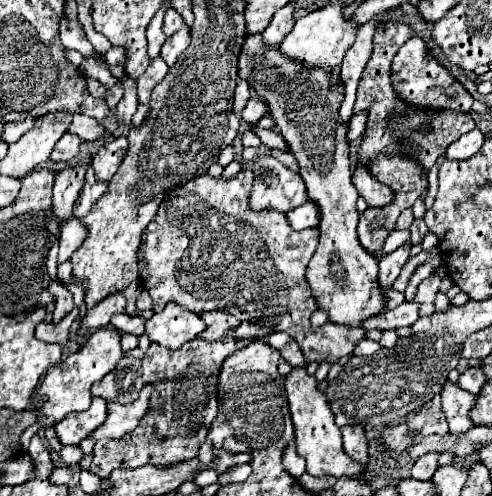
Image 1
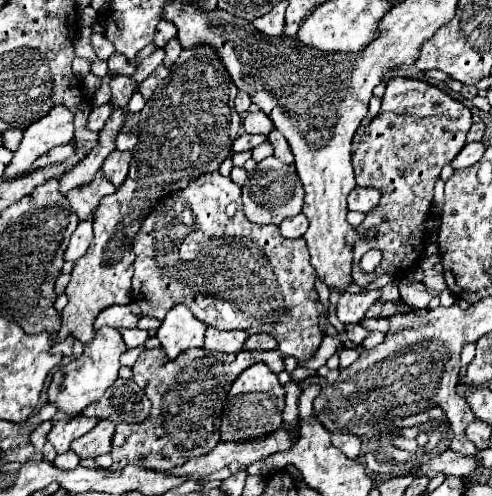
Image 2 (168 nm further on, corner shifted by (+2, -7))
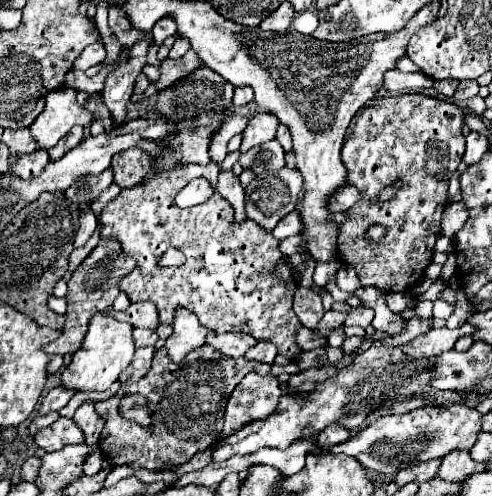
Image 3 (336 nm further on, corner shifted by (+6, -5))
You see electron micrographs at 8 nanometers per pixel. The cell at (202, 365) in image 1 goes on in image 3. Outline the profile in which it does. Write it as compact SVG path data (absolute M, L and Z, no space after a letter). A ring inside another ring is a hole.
M202 345L194 353L188 353L188 357L180 363L166 363L166 349L162 347L162 351L154 353L152 367L142 379L122 383L118 395L96 403L96 413L106 419L104 431L100 435L100 449L112 467L132 465L162 469L166 465L186 463L198 451L206 451L206 445L212 445L222 437L224 407L242 377L250 371L268 375L270 369L272 365L258 361L254 363L244 357L222 357L222 353L210 345ZM126 393L140 393L148 399L152 427L146 429L120 417L118 399Z

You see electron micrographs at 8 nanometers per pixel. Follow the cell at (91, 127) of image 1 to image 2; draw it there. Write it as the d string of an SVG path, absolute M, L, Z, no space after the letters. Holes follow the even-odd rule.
M122 133L122 135L118 135L118 143L116 143L116 149L120 149L120 151L132 151L136 143L138 143L138 137L136 137L136 135L130 135L130 133Z

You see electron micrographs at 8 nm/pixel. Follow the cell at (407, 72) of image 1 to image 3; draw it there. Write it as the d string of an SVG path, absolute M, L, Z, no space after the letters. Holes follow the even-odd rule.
M406 93L396 97L375 96L356 115L359 112L358 121L350 132L350 137L346 136L342 147L342 161L348 169L348 183L360 189L362 199L350 211L346 211L352 221L346 219L340 225L338 259L356 269L362 285L372 285L388 293L408 291L412 285L424 279L424 269L430 265L434 255L434 243L440 235L440 217L446 205L448 181L464 155L464 111L458 105L442 99L420 93ZM396 179L402 179L404 185L398 189L394 199L384 203L378 201L378 193ZM370 223L380 223L386 227L386 237L380 243L364 241L364 233Z

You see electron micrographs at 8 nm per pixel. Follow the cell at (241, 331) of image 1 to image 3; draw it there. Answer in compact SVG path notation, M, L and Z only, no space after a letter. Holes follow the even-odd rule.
M258 341L254 345L254 349L248 349L244 355L248 361L264 361L264 363L272 363L276 357L276 349L274 343L270 341Z

